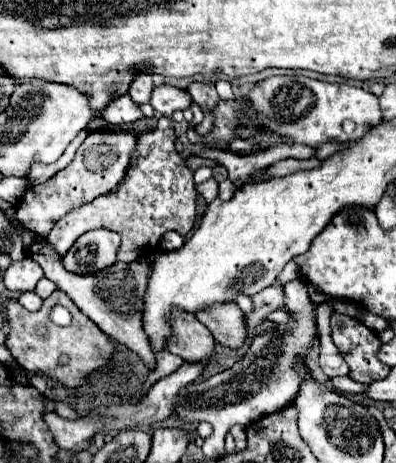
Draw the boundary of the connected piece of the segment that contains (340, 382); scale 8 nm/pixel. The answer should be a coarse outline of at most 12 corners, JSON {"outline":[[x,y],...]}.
{"outline":[[334,377],[332,385],[344,394],[364,394],[367,387],[350,377]]}

